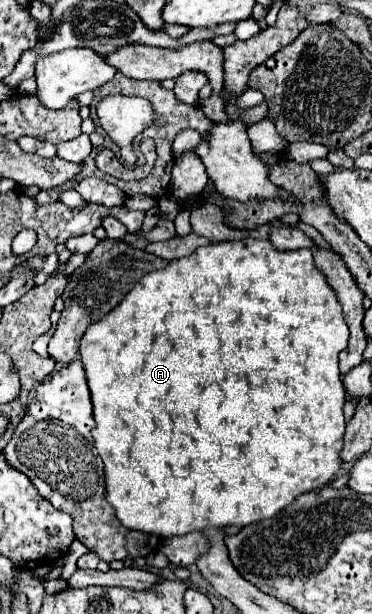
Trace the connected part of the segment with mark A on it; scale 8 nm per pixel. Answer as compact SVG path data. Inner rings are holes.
M253 237L219 241L197 247L191 255L179 257L163 269L143 275L113 311L87 327L79 345L79 359L85 369L93 417L97 423L93 429L95 449L105 465L107 501L115 507L117 519L129 529L147 531L161 537L185 535L191 531L201 531L209 525L245 527L279 513L301 493L327 485L341 467L339 453L343 449L345 431L345 387L339 373L339 353L347 347L347 339L349 327L341 315L341 303L335 291L327 285L327 279L315 267L313 253L309 249L277 251L269 239Z

